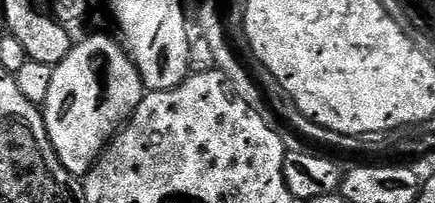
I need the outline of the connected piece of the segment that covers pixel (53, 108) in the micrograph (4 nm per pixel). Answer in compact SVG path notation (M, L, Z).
M115 36L77 40L52 74L50 95L42 106L44 126L62 167L80 179L95 167L112 138L136 112L146 92L144 79Z

